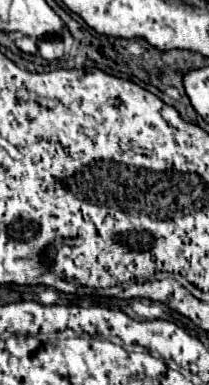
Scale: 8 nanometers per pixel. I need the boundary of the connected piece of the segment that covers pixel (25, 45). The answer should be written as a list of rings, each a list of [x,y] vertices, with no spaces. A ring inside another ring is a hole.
[[[30,37],[16,39],[16,47],[18,47],[22,53],[26,53],[26,55],[36,55],[36,53],[38,53],[38,45],[36,45],[36,41],[30,39]]]

